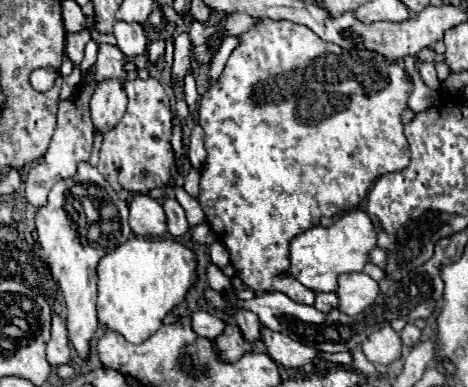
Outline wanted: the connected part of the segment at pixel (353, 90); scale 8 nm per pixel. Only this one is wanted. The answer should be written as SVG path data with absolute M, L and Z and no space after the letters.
M264 20L254 30L242 34L242 44L230 54L224 72L218 82L208 88L208 92L200 100L198 108L198 124L202 126L208 138L208 160L200 172L200 196L198 202L208 218L210 228L216 232L218 240L228 248L232 266L240 272L242 282L254 292L284 292L290 300L300 304L314 304L314 292L300 286L294 278L284 276L288 270L288 242L320 224L322 216L342 216L348 210L358 208L358 204L366 198L372 184L390 172L400 172L408 166L408 142L402 132L400 114L406 108L406 100L412 92L412 82L400 64L388 64L380 54L372 54L370 50L340 50L336 44L320 40L308 26L286 22L286 20Z

